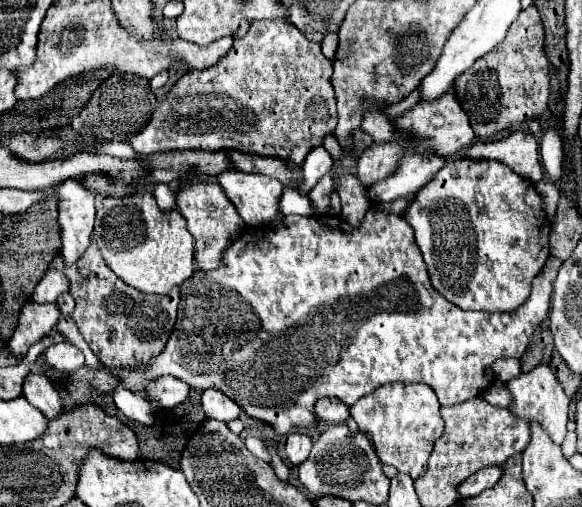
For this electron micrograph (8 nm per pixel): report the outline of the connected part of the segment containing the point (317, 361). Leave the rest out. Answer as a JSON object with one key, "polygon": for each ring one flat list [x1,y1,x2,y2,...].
{"polygon":[[367,212,361,228,351,228,341,216,329,216,329,214,323,214,323,216,285,216,285,224,279,230,265,228,265,232,263,232,263,228,247,228,243,232,243,236,239,236,239,240,235,240,235,244,231,244,231,248,227,250,227,264,223,264,223,268,217,268,215,272,195,272,191,278,187,278,181,284,181,302,179,302,179,316,177,316,175,330,169,338,165,350,151,362,149,370,145,370,145,372,119,372,115,368,107,368,107,372,89,372,87,368,79,368,77,372,71,372,67,376,69,392,61,394,63,406,69,408,69,406,75,406,75,404,87,404,89,396,91,396,89,386,93,386,99,392,113,392,113,388,115,388,113,376,119,376,131,392,141,392,143,386,151,378,171,374,171,376,187,382,195,390,205,390,205,388,221,390,231,400,235,400,251,418,265,420,265,422,273,424,277,434,289,434,291,430,297,430,299,426,315,424,317,418,315,418,313,408,315,408,315,402,319,398,335,396,335,398,341,398,345,404,351,406,361,396,367,396,369,392,373,392,379,386,389,384,389,382,403,382,403,384,423,382,423,384,427,384,435,390,441,406,453,406,453,404,459,404,459,402,465,402,469,398,479,396,479,392,483,392,493,382,491,364,497,358,509,358,509,356,511,358,521,358,527,352,535,330,547,318,547,312,549,312,549,306,551,306,549,304,551,282,557,276,561,260,555,258,555,256,547,258,545,266,541,268,541,272,533,280,531,296,515,312,495,312,495,314,491,314,491,312,461,310,453,302,445,300,445,296,441,296,431,286,429,272,427,272,425,260,421,256,421,250,415,242,413,228,405,220,395,220,395,218,401,218,401,216,383,214,383,212]]}

